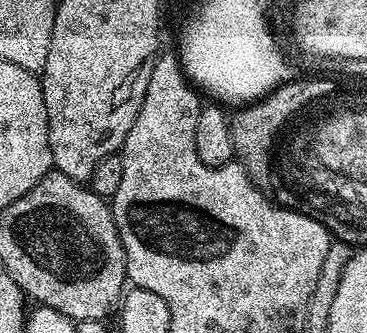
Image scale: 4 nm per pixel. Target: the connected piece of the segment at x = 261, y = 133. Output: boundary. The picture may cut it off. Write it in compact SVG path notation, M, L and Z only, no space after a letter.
M298 78L290 83L270 92L263 99L252 102L247 106L241 106L239 110L229 118L230 137L235 151L235 158L241 167L247 171L257 187L267 188L268 170L274 165L274 159L267 152L268 140L272 137L272 131L276 130L277 124L284 120L284 117L292 111L292 107L298 107L300 103L310 99L312 96L320 95L328 91L326 83L302 83Z

